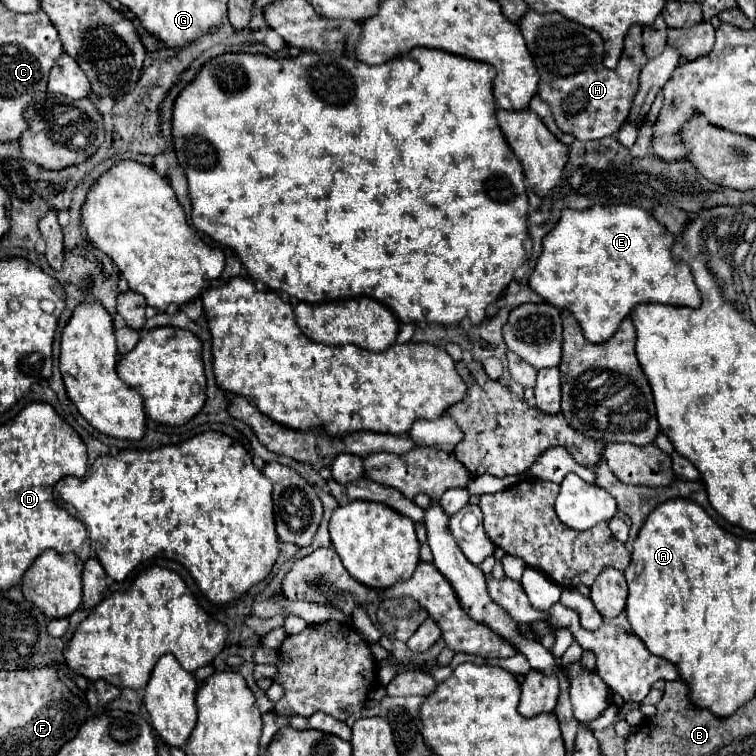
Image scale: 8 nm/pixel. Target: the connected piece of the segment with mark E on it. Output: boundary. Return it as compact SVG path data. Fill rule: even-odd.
M592 206L588 210L564 208L558 224L544 236L542 254L528 280L528 286L544 298L544 302L568 310L578 320L584 336L600 344L608 340L618 324L630 314L632 306L642 302L674 304L674 306L700 306L700 292L694 284L692 272L686 264L674 264L670 248L674 234L668 234L646 210L636 206Z

